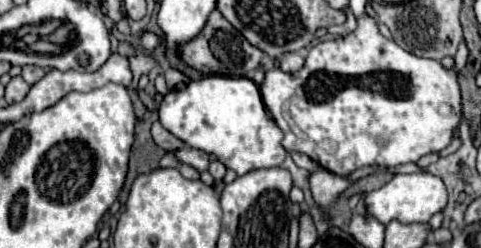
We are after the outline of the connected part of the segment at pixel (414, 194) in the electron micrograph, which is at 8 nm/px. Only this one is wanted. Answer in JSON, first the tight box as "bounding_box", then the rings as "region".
{"bounding_box":[364,172,448,224],"region":[[[418,172],[418,174],[396,174],[388,184],[384,184],[378,190],[372,190],[364,198],[368,212],[382,224],[388,224],[390,220],[398,220],[402,224],[422,222],[426,224],[434,214],[442,212],[448,204],[448,190],[442,182],[442,178],[430,174],[430,172]]]}

